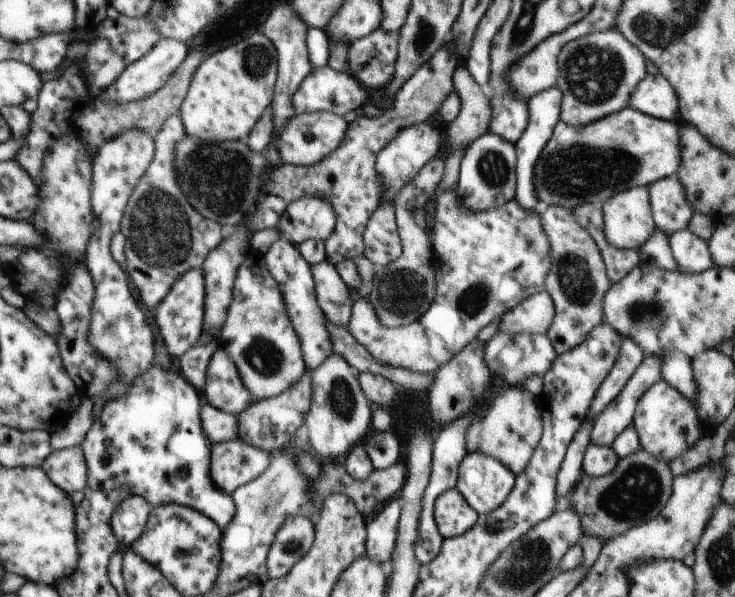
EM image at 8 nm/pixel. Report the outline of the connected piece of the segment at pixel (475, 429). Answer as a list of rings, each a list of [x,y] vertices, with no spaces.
[[[511,386],[498,394],[480,420],[476,420],[466,436],[467,453],[478,452],[502,462],[512,473],[524,471],[543,434],[543,421],[538,397],[520,386]]]

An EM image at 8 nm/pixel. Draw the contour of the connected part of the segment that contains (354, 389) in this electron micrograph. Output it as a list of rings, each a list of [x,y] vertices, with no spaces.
[[[336,353],[311,372],[313,394],[311,408],[305,419],[309,444],[318,457],[332,463],[342,461],[355,445],[361,444],[370,427],[372,405],[360,389],[358,374]]]

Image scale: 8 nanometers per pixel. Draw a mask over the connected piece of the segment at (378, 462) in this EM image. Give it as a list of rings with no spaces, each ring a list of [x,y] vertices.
[[[378,432],[366,440],[364,448],[375,469],[386,469],[402,460],[402,444],[396,432]]]

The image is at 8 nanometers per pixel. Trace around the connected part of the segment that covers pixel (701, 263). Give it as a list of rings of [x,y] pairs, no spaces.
[[[687,228],[674,232],[669,238],[669,245],[678,271],[682,273],[699,274],[714,266],[707,241],[698,238]]]

